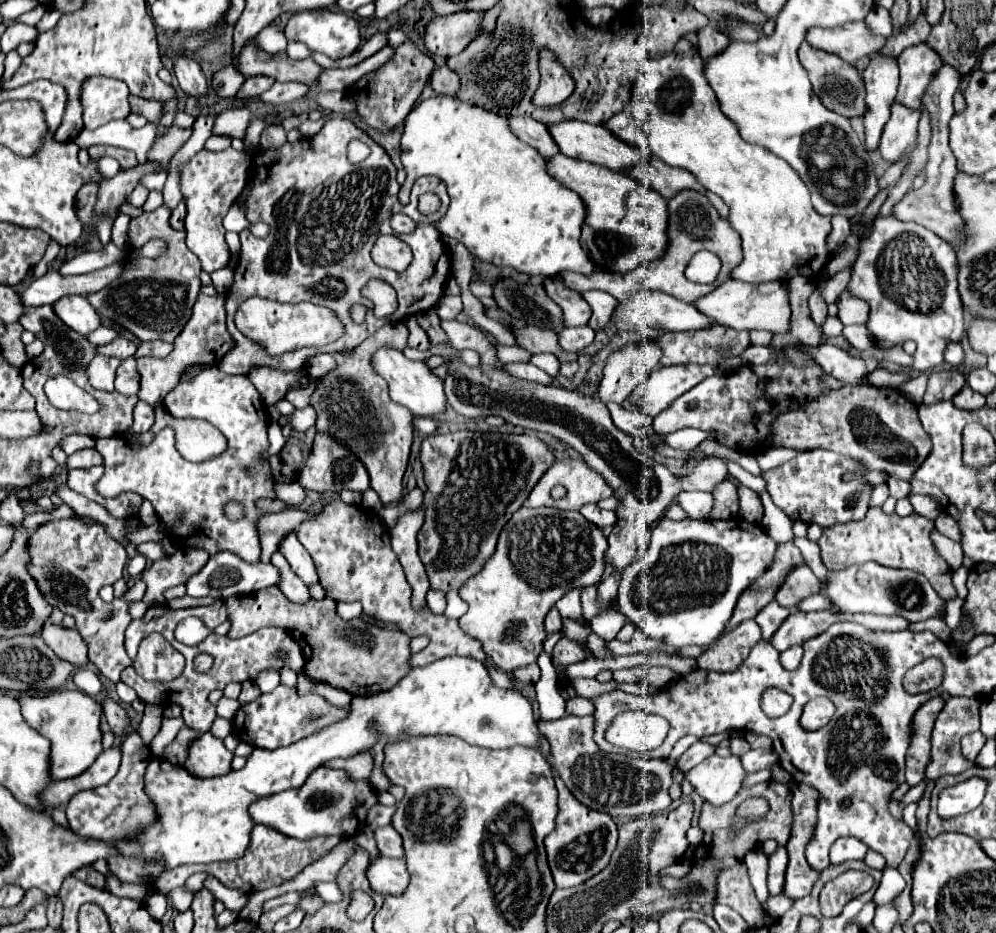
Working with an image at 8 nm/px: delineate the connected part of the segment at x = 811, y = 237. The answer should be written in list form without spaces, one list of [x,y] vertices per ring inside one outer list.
[[[680,39],[680,41],[674,45],[674,49],[672,49],[670,53],[666,53],[660,61],[644,61],[642,67],[640,67],[640,71],[634,71],[634,73],[632,73],[632,83],[634,83],[634,85],[632,85],[632,101],[638,103],[640,107],[644,107],[644,111],[646,111],[646,115],[648,115],[648,121],[646,121],[644,131],[646,131],[646,135],[648,135],[648,141],[650,141],[650,147],[652,147],[654,155],[660,157],[666,165],[688,169],[688,171],[700,181],[700,185],[704,185],[706,189],[710,189],[712,193],[716,193],[718,197],[722,197],[722,201],[730,207],[730,217],[728,217],[728,219],[730,219],[732,227],[740,233],[740,237],[742,237],[742,249],[744,249],[744,259],[742,259],[740,265],[736,265],[736,267],[732,269],[732,273],[730,273],[732,279],[746,281],[746,283],[764,283],[764,281],[776,281],[776,279],[786,281],[786,279],[798,275],[798,267],[800,267],[800,265],[810,263],[814,257],[818,257],[818,259],[828,257],[828,251],[826,251],[826,237],[828,237],[828,233],[830,233],[830,229],[832,229],[830,217],[824,217],[824,215],[816,213],[816,209],[810,205],[808,187],[802,183],[802,179],[798,177],[798,173],[796,173],[784,159],[776,157],[772,151],[768,151],[768,149],[764,149],[764,147],[760,147],[760,145],[750,145],[750,143],[746,143],[746,141],[738,135],[738,129],[732,125],[732,121],[728,121],[728,117],[724,117],[724,113],[720,113],[716,95],[712,93],[708,81],[704,81],[702,59],[700,59],[700,55],[696,53],[696,47],[694,47],[692,43],[688,43],[686,39]]]

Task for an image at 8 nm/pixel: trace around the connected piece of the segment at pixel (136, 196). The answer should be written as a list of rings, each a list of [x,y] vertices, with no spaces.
[[[136,185],[136,187],[134,187],[134,191],[126,197],[126,203],[134,205],[134,207],[142,207],[142,205],[144,205],[144,201],[146,201],[146,197],[148,197],[148,189],[146,189],[146,187],[142,187],[142,185]]]

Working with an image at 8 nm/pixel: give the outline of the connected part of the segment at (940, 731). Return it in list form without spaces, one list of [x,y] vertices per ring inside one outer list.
[[[950,697],[944,705],[944,709],[940,711],[934,731],[932,731],[932,759],[926,767],[926,779],[934,781],[942,775],[958,775],[962,771],[966,771],[968,767],[972,767],[974,763],[968,761],[962,753],[960,753],[960,739],[966,733],[972,733],[980,727],[980,719],[978,719],[978,707],[980,701],[978,699],[970,699],[970,697]]]

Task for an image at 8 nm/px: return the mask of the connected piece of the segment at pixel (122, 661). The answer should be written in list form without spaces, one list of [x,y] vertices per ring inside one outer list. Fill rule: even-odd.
[[[60,519],[38,527],[30,535],[30,573],[36,579],[40,591],[50,605],[72,613],[76,619],[76,631],[88,645],[88,659],[100,669],[104,677],[118,683],[124,667],[132,665],[132,659],[124,649],[124,631],[132,617],[128,613],[130,603],[140,601],[146,585],[134,583],[122,597],[112,603],[104,603],[98,597],[100,587],[112,585],[122,577],[124,561],[128,561],[126,549],[112,539],[102,525],[84,525],[76,519]]]

